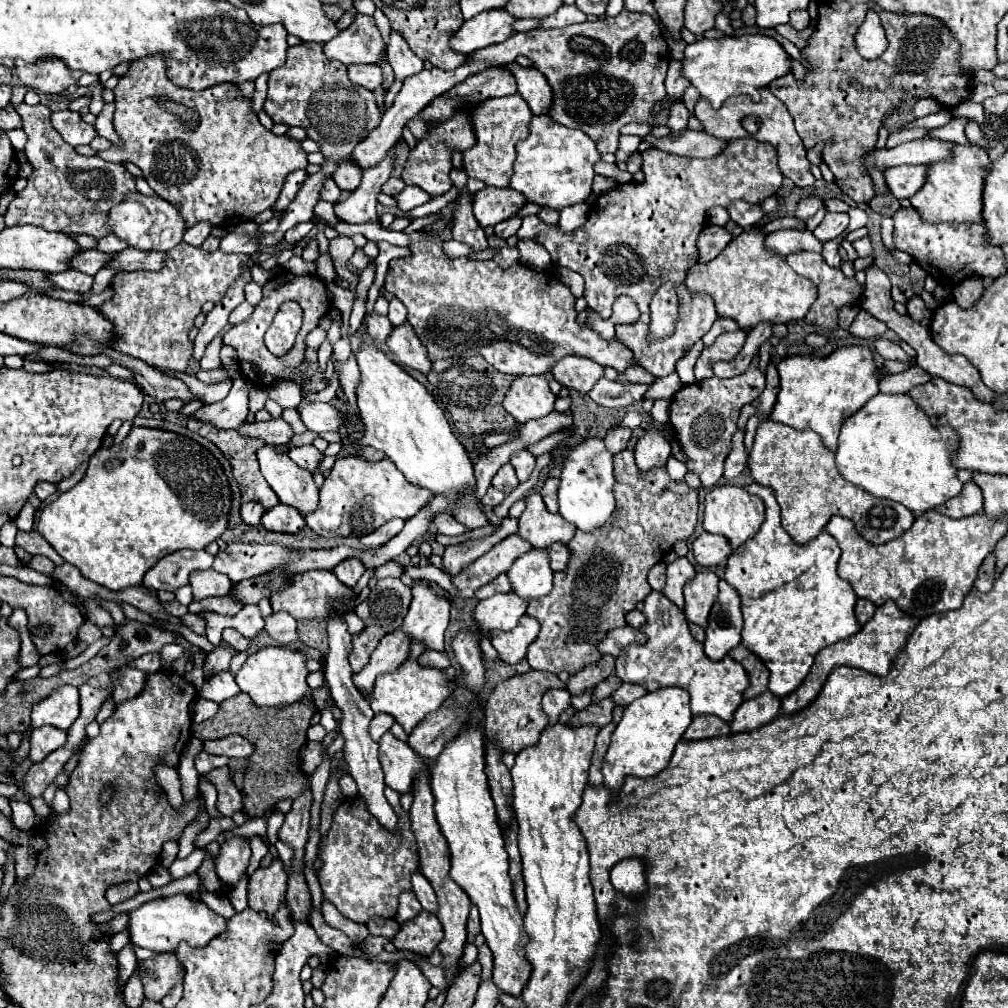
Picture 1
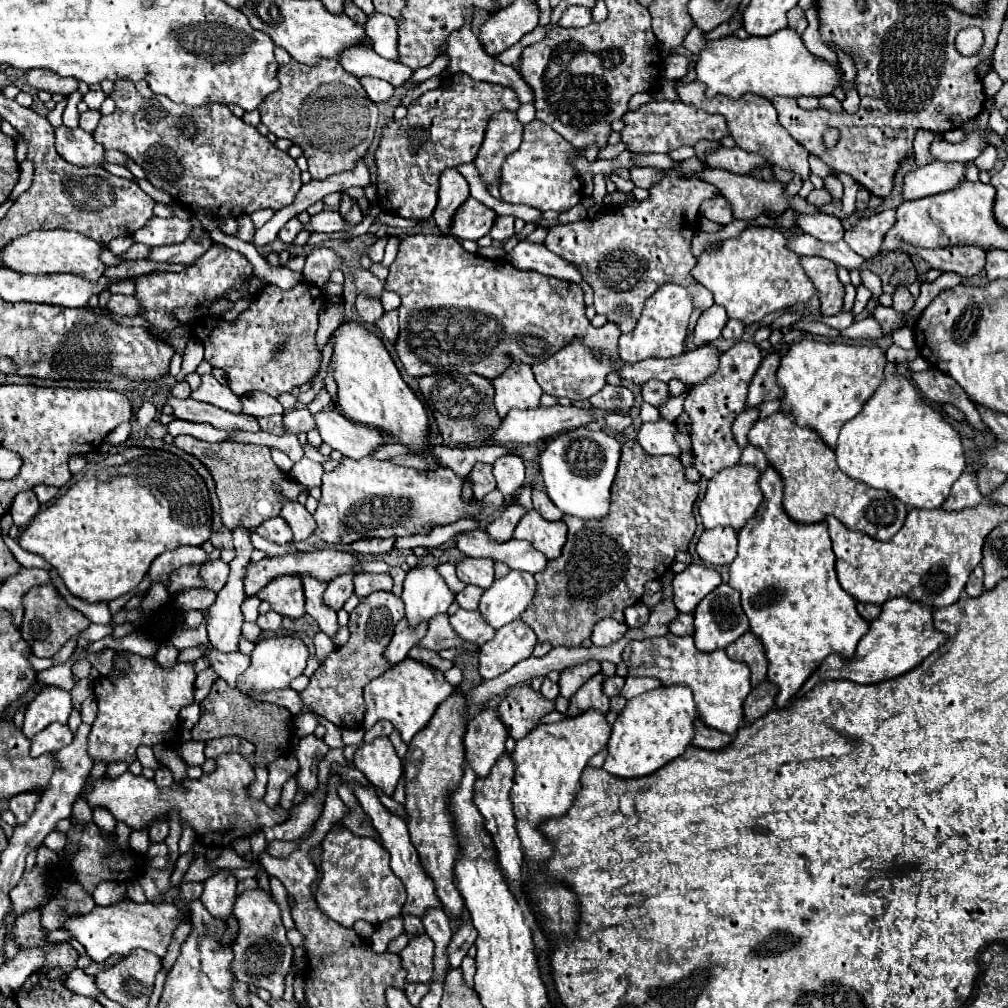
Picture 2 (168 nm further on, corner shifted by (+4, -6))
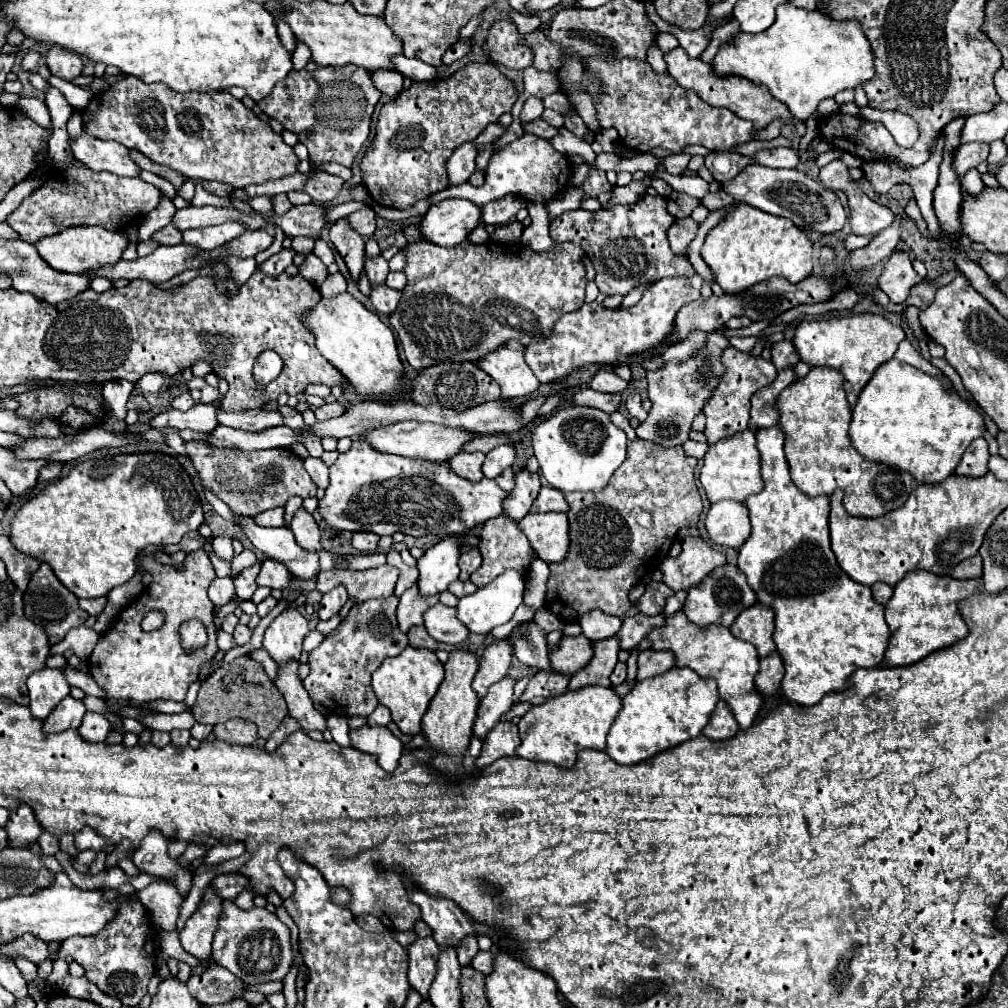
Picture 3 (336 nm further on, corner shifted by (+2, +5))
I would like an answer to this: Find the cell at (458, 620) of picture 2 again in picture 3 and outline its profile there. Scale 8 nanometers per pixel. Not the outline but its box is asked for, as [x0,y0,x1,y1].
[424,602,470,644]

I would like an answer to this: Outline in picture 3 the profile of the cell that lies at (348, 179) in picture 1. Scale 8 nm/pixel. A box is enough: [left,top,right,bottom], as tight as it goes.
[330,218,364,280]

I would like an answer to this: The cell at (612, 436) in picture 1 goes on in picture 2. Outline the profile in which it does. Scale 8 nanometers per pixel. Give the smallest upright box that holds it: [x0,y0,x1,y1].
[606,413,632,433]

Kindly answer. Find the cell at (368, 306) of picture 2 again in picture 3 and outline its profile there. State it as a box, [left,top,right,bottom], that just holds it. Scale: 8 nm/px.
[366,256,388,286]

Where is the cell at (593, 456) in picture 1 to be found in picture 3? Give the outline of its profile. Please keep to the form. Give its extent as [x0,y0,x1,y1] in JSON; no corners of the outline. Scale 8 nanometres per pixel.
[532,406,626,492]

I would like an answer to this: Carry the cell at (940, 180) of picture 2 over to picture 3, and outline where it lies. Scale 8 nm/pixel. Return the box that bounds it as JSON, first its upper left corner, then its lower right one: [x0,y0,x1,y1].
[952,144,988,178]

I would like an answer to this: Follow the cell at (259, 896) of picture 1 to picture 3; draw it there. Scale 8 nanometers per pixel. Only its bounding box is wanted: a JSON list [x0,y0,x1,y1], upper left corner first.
[212,900,292,984]

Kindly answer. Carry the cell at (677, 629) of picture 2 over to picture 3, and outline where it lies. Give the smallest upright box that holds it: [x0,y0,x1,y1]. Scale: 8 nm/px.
[664,592,686,616]

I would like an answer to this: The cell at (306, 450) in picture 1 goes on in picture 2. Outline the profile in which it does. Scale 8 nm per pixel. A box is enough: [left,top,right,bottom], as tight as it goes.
[290,457,324,487]

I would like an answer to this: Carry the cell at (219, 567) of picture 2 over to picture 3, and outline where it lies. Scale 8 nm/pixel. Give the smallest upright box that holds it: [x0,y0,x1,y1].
[212,536,234,562]

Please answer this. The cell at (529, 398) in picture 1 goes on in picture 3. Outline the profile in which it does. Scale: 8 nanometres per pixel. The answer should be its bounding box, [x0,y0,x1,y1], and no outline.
[478,342,540,400]

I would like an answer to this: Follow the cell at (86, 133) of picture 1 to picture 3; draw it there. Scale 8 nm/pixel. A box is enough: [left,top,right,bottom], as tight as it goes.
[68,132,138,176]

